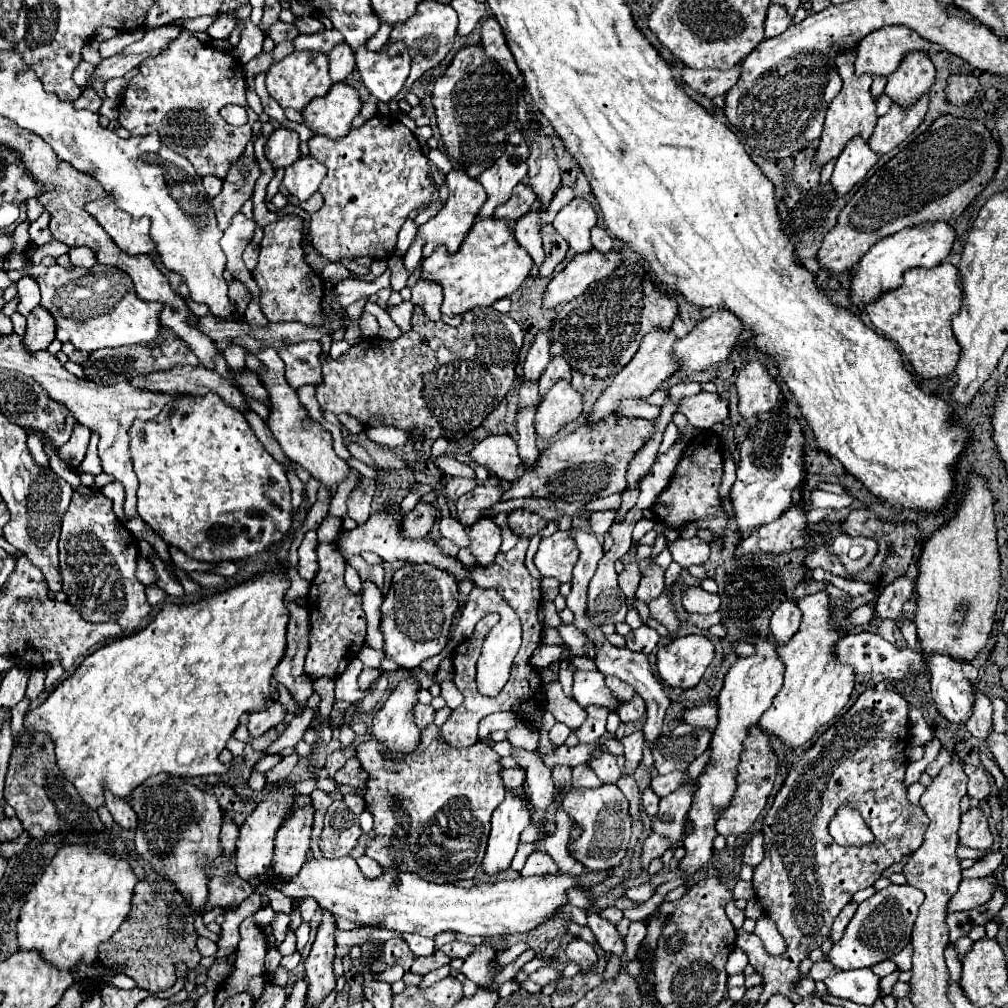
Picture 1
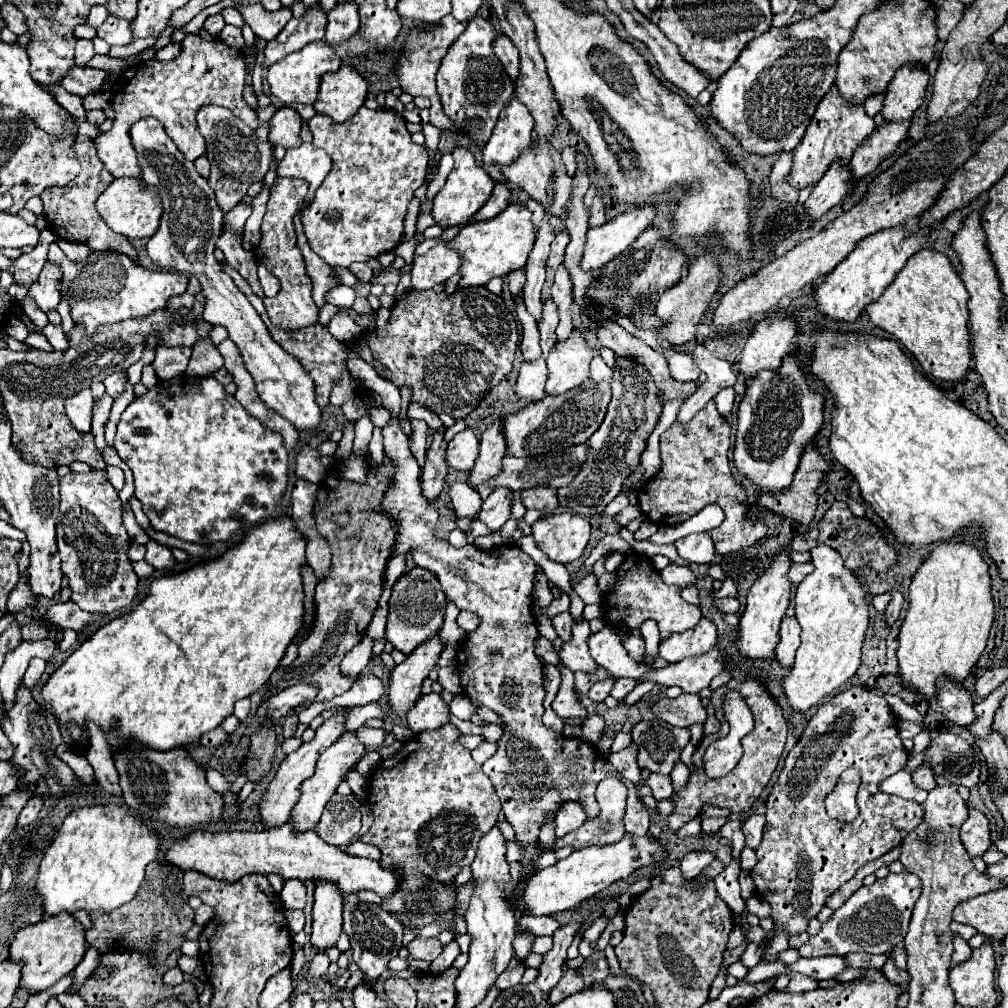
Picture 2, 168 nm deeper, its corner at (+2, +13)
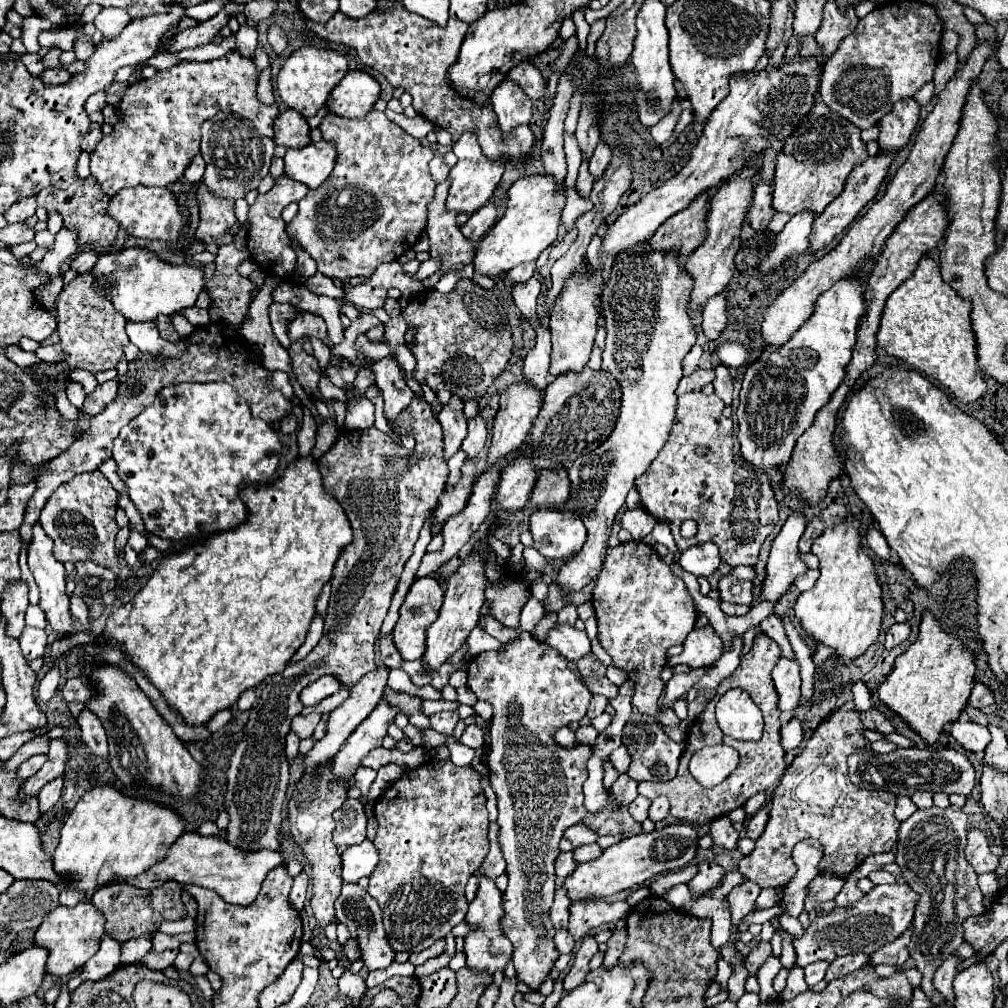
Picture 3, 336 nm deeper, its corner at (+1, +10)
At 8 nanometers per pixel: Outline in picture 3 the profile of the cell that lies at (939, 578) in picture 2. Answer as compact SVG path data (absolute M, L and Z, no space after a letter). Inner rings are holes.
M926 613L920 623L918 639L896 659L894 671L878 689L878 697L910 729L914 729L928 747L938 747L946 725L954 723L966 707L974 687L974 673L974 655L962 649L960 637Z

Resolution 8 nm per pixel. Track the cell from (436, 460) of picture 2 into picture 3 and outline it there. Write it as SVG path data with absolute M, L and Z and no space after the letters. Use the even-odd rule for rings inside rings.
M452 397L446 405L438 411L438 421L444 429L444 459L450 459L462 445L466 437L466 417L464 417L464 403L458 397Z

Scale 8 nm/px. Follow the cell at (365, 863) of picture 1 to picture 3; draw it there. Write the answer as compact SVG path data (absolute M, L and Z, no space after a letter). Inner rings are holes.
M372 841L348 847L342 853L342 879L346 883L356 883L360 877L368 877L378 865L378 851Z

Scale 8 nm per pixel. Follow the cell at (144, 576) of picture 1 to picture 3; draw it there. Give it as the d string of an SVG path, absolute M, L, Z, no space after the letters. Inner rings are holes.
M134 527L130 529L130 539L128 539L128 545L136 551L136 553L140 553L146 545L148 545L148 535L146 533L142 533L142 531L136 531Z

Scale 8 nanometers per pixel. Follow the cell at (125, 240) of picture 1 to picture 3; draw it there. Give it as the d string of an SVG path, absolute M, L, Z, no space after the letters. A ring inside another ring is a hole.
M130 187L118 191L118 195L110 199L108 211L130 235L140 239L158 239L176 243L184 227L188 225L188 217L182 215L182 207L178 205L174 193L168 187Z

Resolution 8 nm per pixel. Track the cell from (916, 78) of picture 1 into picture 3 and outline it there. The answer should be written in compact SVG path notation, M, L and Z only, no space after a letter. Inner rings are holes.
M904 99L894 105L894 109L878 123L880 135L878 135L878 145L880 151L900 151L908 145L916 123L920 117L920 107L914 99Z

